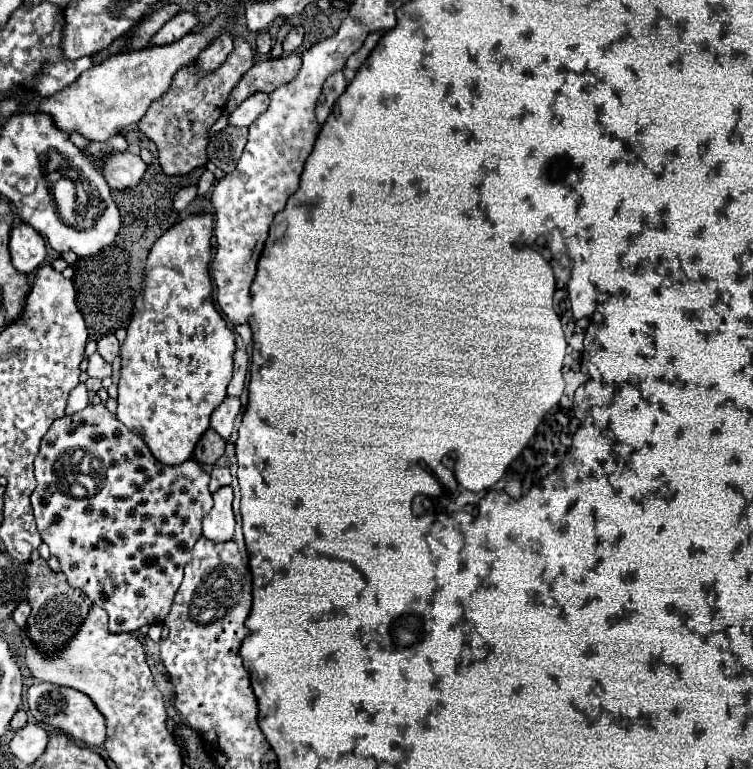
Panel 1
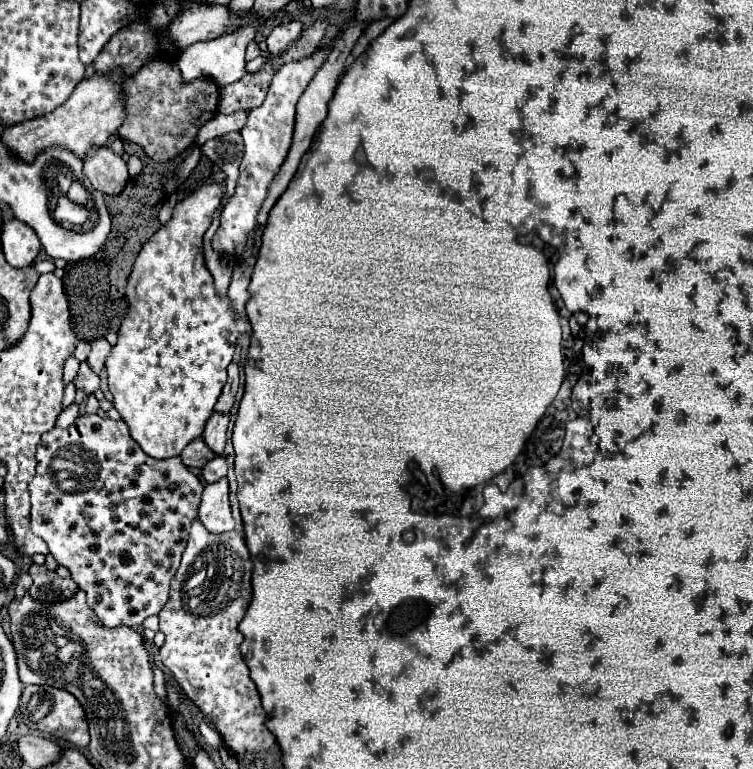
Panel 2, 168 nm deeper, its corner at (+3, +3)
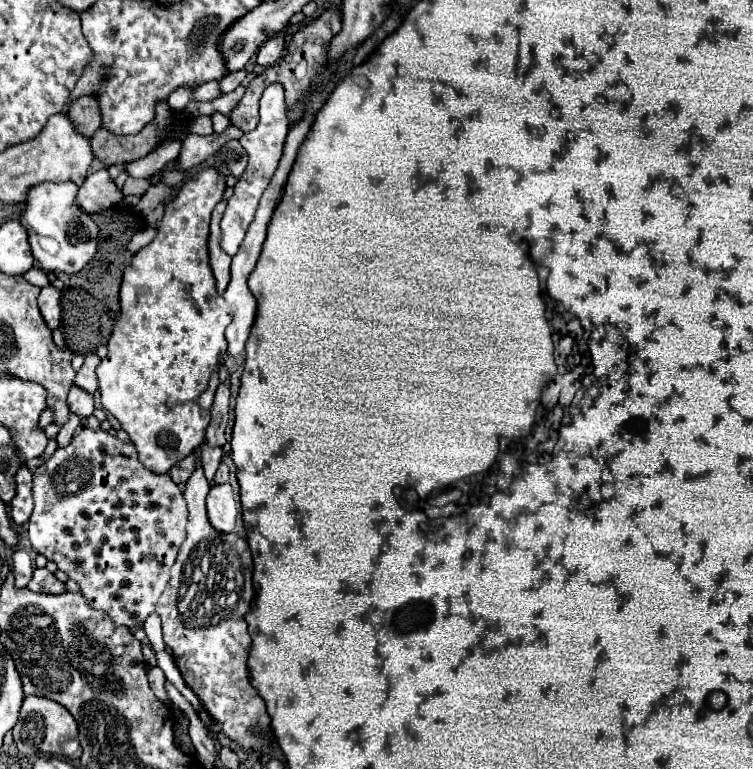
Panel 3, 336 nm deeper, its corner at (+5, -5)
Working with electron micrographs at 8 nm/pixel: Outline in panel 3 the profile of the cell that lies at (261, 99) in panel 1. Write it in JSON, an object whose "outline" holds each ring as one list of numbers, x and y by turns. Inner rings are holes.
{"outline":[[228,126,222,134,208,134,208,136,198,136,198,134,188,134,186,140,182,142,182,152,180,152,180,170,190,170,210,158,222,144,240,138,244,132,240,132,236,126]]}

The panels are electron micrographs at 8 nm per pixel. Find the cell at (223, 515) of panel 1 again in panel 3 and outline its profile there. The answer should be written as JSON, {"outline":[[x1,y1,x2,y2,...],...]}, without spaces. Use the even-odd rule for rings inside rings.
{"outline":[[214,484,206,496,206,510,212,528,218,532,232,532,236,520,236,504,230,484]]}

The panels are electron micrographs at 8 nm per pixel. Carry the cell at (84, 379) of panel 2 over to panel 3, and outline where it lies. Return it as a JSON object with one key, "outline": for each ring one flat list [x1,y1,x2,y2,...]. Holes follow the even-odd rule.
{"outline":[[74,386,68,394,68,406,70,406,70,412,78,414,84,420,94,410,94,396,90,392,84,392,80,386]]}

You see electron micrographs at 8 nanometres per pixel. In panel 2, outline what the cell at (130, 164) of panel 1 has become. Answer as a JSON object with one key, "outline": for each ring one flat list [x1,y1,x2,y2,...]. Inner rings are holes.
{"outline":[[102,146,94,148,90,158,84,162,84,176,98,192,120,194,128,182,128,168,120,156]]}

